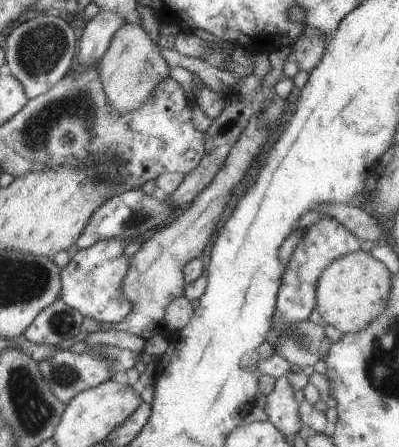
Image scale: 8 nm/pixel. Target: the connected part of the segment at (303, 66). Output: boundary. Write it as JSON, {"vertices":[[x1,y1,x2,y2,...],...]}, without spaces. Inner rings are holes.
{"vertices":[[306,27,302,35,292,45,291,58,298,63,299,71,310,73,320,63,326,51,328,36]]}

